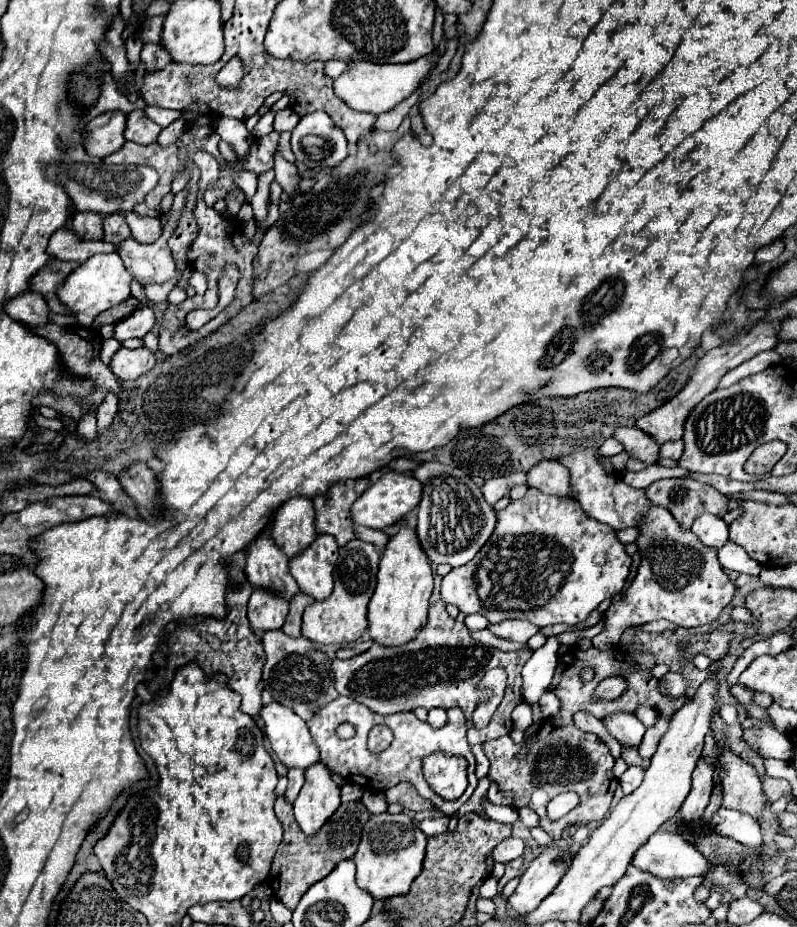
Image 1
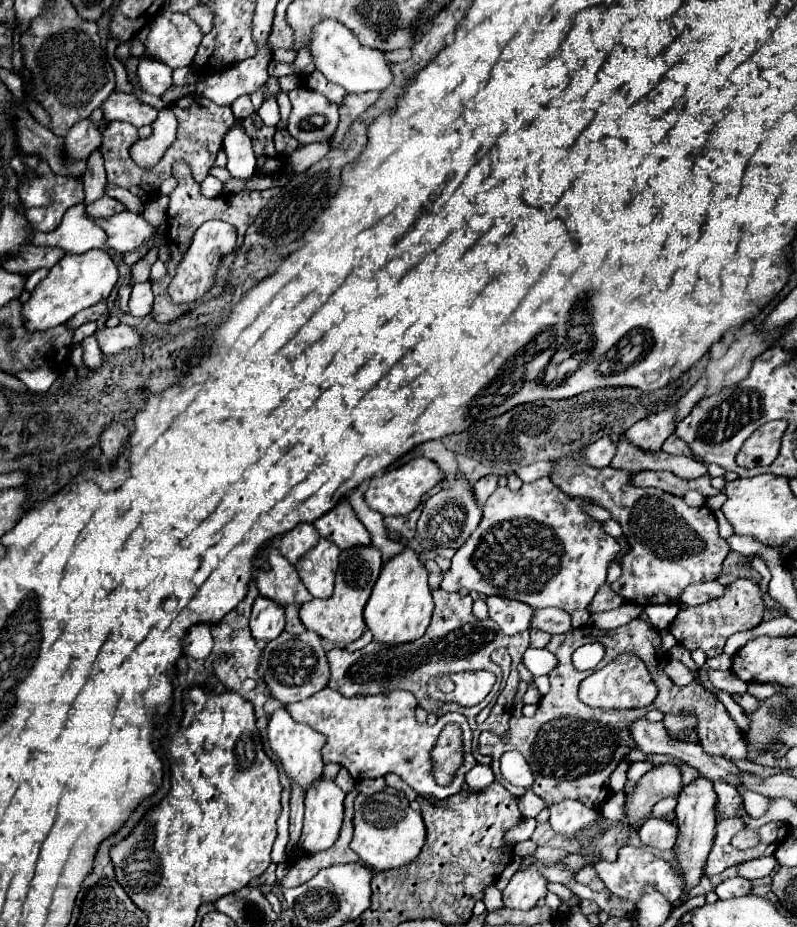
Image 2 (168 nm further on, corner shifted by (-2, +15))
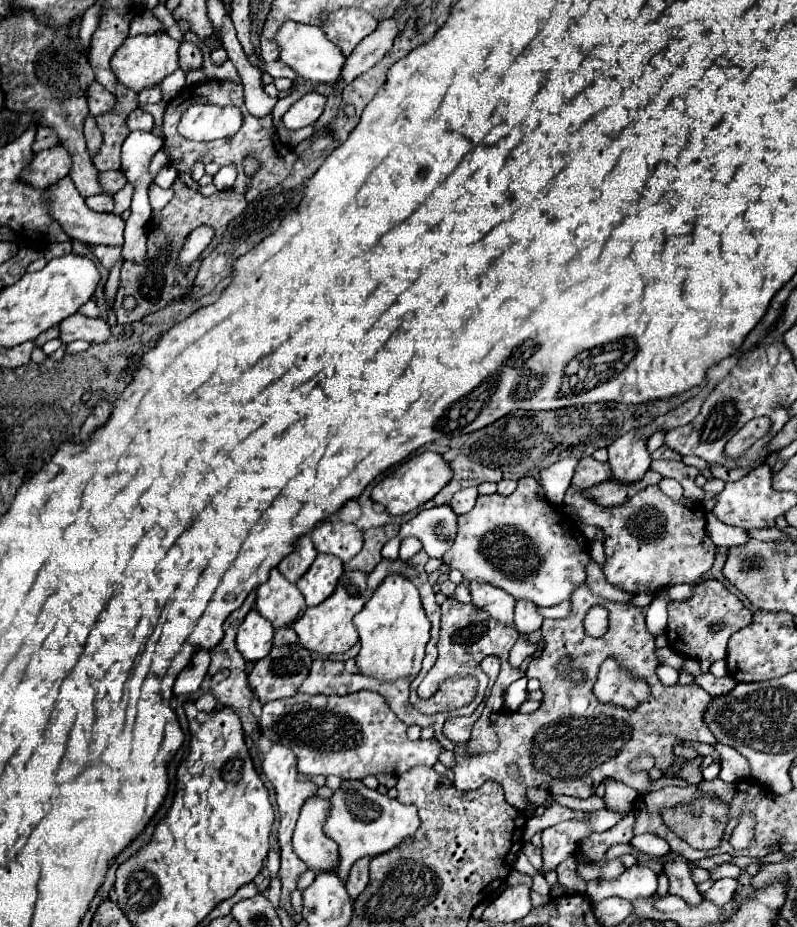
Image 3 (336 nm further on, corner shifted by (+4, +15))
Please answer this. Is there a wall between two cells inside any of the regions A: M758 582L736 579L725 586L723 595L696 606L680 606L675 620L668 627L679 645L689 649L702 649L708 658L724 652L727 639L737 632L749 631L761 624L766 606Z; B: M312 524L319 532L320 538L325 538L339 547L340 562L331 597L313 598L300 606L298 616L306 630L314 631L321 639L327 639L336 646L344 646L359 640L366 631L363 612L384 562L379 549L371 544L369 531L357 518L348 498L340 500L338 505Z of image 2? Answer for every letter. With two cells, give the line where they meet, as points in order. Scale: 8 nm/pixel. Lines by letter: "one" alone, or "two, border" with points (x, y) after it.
A: one
B: two, border (372, 544), (356, 547), (341, 550)

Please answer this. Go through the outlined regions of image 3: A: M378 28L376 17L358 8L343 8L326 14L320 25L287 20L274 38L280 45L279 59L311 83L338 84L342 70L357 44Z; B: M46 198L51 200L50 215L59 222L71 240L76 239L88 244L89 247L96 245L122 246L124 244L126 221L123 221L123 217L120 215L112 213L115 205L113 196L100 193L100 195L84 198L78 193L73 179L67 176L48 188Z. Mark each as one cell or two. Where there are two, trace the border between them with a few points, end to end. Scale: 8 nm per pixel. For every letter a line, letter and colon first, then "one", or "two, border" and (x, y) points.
A: two, border (320, 25), (325, 34), (346, 56)
B: two, border (85, 198), (84, 200), (88, 208), (95, 211), (111, 212)

